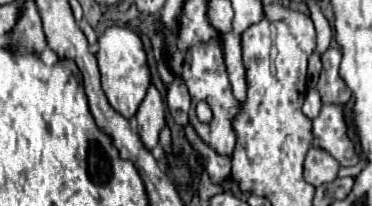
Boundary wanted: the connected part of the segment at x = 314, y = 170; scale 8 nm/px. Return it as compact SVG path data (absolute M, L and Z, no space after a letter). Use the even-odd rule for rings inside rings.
M310 147L306 161L304 161L304 179L310 185L320 187L324 183L330 183L332 179L336 179L338 169L340 169L340 165L330 153Z

